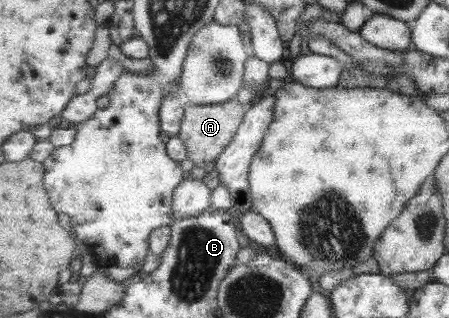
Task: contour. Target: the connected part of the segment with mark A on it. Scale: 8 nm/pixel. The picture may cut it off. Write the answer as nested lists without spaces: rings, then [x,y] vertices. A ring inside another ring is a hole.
[[[236,99],[218,105],[202,106],[191,103],[186,105],[185,118],[179,136],[186,143],[189,159],[195,166],[203,166],[208,161],[215,161],[224,153],[224,150],[233,142],[248,110],[248,105]]]

